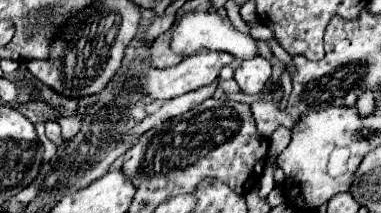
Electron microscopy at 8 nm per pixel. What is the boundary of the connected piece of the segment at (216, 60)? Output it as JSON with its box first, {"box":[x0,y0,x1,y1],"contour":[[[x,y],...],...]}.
{"box":[144,51,234,99],"contour":[[[200,51],[196,55],[186,57],[184,61],[180,61],[174,67],[168,69],[150,69],[148,77],[144,81],[144,93],[152,99],[172,99],[178,95],[184,95],[188,91],[194,91],[198,87],[210,85],[222,71],[224,65],[230,65],[234,59],[232,55],[228,55],[226,51]]]}

